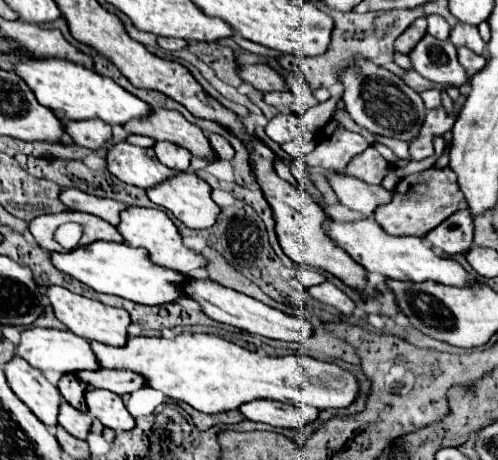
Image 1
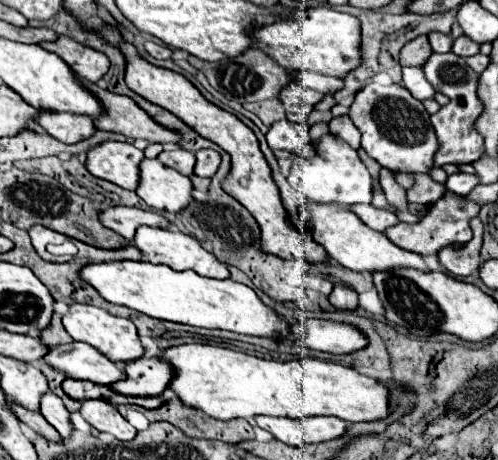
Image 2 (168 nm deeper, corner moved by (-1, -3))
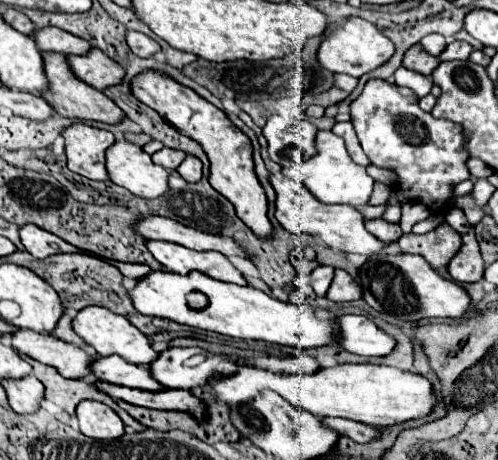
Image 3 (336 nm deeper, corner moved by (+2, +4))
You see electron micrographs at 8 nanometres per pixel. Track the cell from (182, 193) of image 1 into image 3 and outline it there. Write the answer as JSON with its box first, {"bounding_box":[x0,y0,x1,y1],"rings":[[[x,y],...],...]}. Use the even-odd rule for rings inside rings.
{"bounding_box":[106,135,170,199],"rings":[[[122,135],[106,151],[106,167],[110,179],[136,197],[156,199],[170,189],[170,173],[162,165],[152,163],[150,155],[144,153],[142,147],[126,141]]]}

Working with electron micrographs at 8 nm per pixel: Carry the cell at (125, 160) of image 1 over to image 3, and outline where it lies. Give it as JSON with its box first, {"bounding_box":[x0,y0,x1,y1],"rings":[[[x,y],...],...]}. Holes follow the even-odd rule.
{"bounding_box":[66,123,116,181],"rings":[[[74,123],[66,133],[66,155],[68,169],[96,181],[108,181],[106,169],[106,149],[116,143],[116,137],[110,131],[96,129],[84,123]]]}

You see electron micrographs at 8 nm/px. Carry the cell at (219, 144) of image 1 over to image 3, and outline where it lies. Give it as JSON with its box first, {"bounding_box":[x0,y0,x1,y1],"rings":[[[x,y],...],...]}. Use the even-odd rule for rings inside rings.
{"bounding_box":[178,155,202,183],"rings":[[[186,155],[186,159],[178,167],[178,173],[190,183],[200,181],[200,177],[202,177],[202,161],[198,161],[198,157],[194,157],[194,155]]]}

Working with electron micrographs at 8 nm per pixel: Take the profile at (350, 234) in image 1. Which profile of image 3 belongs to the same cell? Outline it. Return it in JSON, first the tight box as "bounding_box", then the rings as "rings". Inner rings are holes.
{"bounding_box":[270,177,388,257],"rings":[[[270,177],[270,183],[276,191],[276,219],[282,223],[284,229],[298,235],[312,235],[318,237],[322,243],[326,243],[330,249],[342,251],[342,253],[358,253],[364,257],[372,257],[378,253],[386,253],[388,245],[366,231],[362,225],[364,217],[360,211],[356,211],[350,205],[326,205],[320,203],[302,183],[290,181],[290,179],[276,179]]]}

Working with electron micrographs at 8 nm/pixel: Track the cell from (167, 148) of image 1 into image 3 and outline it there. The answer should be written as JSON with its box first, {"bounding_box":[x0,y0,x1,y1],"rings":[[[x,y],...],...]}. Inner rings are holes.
{"bounding_box":[152,147,186,171],"rings":[[[164,147],[164,149],[160,149],[158,153],[152,155],[152,161],[158,163],[158,165],[162,165],[162,167],[166,167],[168,171],[172,171],[172,169],[176,169],[184,161],[184,157],[186,157],[186,153],[182,153],[180,149]]]}

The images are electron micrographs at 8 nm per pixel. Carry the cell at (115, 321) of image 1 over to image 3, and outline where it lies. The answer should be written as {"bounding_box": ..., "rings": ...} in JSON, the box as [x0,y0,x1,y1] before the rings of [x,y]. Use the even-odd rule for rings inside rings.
{"bounding_box":[72,305,156,365],"rings":[[[90,305],[86,309],[80,309],[72,321],[72,329],[76,331],[78,337],[82,337],[86,343],[90,343],[98,351],[98,355],[116,353],[122,359],[126,359],[128,363],[138,363],[138,365],[148,365],[156,357],[156,351],[150,347],[146,335],[142,335],[126,317],[116,315],[116,313],[108,311],[106,307]]]}

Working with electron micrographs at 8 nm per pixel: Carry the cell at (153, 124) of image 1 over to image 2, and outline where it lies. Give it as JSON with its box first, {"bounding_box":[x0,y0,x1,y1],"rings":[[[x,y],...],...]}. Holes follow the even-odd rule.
{"bounding_box":[85,82,179,146],"rings":[[[85,82],[85,88],[89,88],[101,102],[105,102],[105,116],[95,116],[95,128],[119,132],[127,138],[145,138],[149,142],[159,142],[165,146],[175,146],[179,140],[179,134],[173,130],[167,130],[153,122],[153,118],[143,112],[131,98],[111,94],[109,90],[101,90],[97,84]]]}

